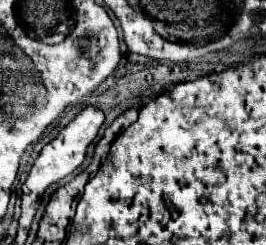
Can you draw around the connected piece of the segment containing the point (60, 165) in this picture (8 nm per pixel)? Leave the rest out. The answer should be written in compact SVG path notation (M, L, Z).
M89 106L89 108L85 108L81 114L77 114L75 120L73 120L67 128L63 128L61 134L59 134L55 140L51 140L51 142L41 150L39 158L35 160L35 164L33 164L33 168L31 168L31 172L29 172L29 176L27 176L23 186L21 186L21 192L23 192L23 194L21 194L21 198L23 198L23 202L21 202L21 210L23 210L21 220L33 220L33 216L35 216L35 212L37 212L37 204L39 204L41 196L45 194L45 190L47 190L51 184L59 182L61 178L69 176L73 170L77 170L77 168L83 164L87 146L95 140L95 136L97 136L97 132L99 132L101 124L103 124L103 112Z

